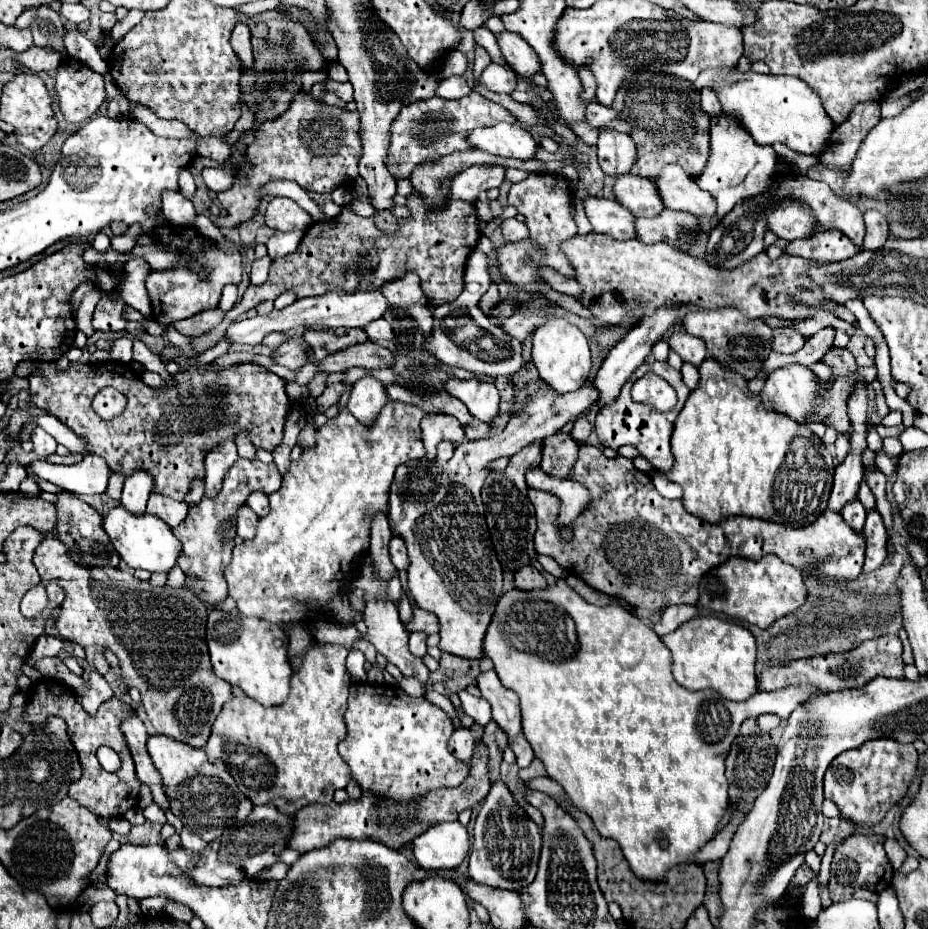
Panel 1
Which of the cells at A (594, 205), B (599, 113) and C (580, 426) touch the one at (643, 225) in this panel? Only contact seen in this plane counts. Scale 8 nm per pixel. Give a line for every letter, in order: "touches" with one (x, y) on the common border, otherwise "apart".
A: touches (635, 228)
B: apart
C: apart

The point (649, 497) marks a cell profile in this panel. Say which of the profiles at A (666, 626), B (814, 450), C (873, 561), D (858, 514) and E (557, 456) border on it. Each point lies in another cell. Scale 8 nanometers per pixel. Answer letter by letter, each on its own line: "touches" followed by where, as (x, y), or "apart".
A: touches (678, 604)
B: touches (758, 517)
C: touches (864, 550)
D: touches (845, 520)
E: touches (574, 461)

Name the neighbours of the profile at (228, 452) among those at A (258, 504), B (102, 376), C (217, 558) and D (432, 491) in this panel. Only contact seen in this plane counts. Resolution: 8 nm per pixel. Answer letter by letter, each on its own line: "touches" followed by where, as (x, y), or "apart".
A: apart
B: touches (209, 452)
C: touches (223, 481)
D: apart

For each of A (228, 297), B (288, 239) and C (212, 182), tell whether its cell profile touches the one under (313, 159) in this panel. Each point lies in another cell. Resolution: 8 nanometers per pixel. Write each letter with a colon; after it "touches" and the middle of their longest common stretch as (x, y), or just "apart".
A: apart
B: apart
C: touches (230, 185)

